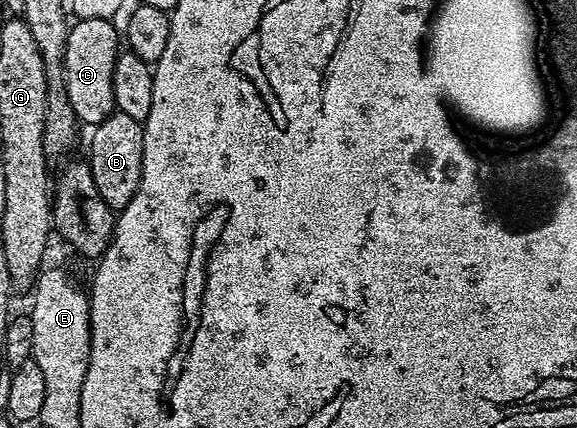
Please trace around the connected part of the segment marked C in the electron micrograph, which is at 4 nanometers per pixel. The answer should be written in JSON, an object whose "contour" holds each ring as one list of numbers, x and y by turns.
{"contour":[[80,19,72,22,67,32,63,58,65,93,69,97,69,105,73,105,75,118,83,125,101,124,117,111,113,93,113,73,121,52,121,31,114,25,110,19]]}

